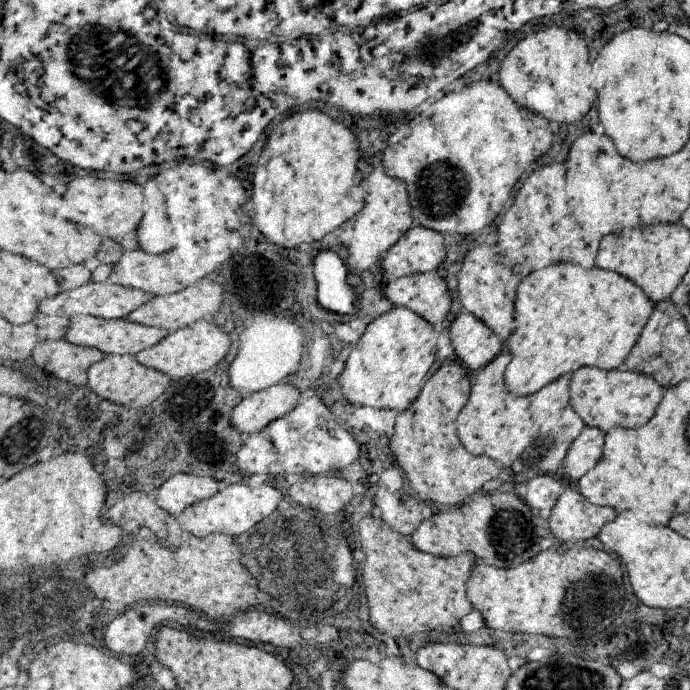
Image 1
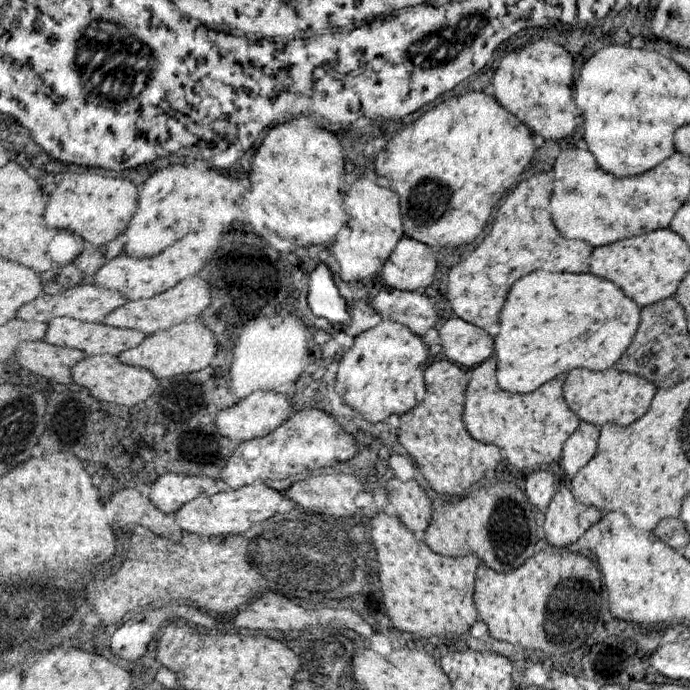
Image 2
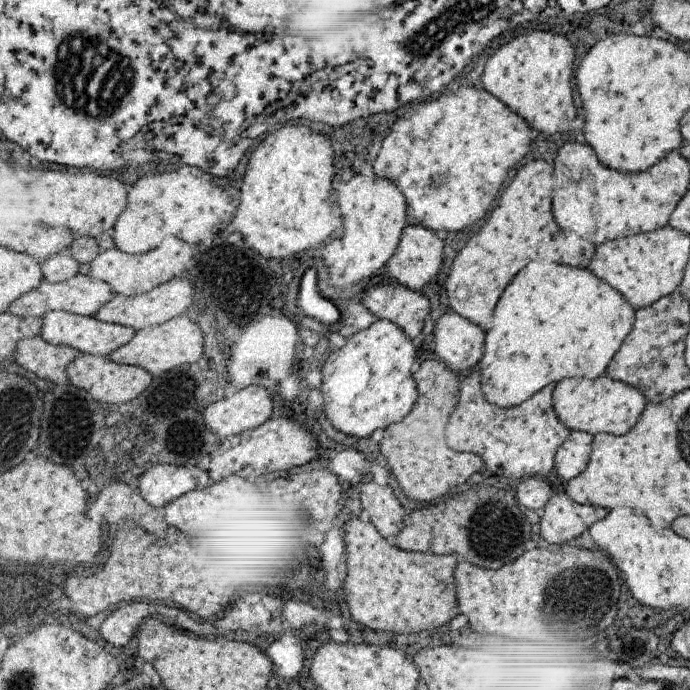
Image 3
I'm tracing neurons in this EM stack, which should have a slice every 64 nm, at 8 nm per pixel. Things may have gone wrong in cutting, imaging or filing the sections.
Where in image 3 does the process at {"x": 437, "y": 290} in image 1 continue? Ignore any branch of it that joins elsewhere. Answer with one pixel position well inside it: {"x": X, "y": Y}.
{"x": 407, "y": 309}

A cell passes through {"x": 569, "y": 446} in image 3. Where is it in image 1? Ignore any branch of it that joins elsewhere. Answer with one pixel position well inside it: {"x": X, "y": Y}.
{"x": 588, "y": 451}

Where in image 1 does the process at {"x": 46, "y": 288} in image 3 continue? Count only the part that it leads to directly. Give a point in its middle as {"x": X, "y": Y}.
{"x": 110, "y": 301}

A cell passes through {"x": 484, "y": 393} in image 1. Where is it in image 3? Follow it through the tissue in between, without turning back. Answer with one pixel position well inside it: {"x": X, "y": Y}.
{"x": 518, "y": 442}

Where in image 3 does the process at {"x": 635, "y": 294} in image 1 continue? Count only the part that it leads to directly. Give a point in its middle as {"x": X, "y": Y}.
{"x": 557, "y": 322}

